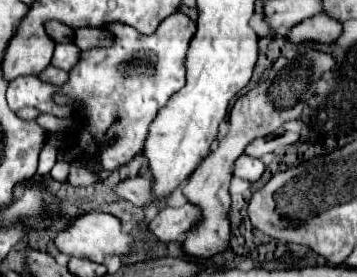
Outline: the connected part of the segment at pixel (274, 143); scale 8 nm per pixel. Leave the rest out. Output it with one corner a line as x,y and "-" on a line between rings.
286,131
284,135
276,135
276,137
268,135
268,137
252,141
244,153
250,155
250,157
262,157
262,155
272,153
274,149
278,149
282,145
290,145
290,143
296,143
296,141
298,141
298,133
290,133
290,131

